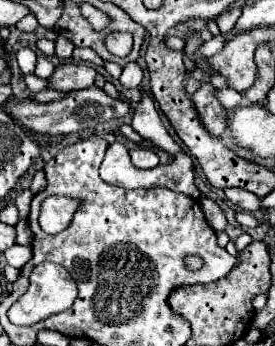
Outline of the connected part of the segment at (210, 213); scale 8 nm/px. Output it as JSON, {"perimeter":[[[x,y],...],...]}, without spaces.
{"perimeter":[[[201,198],[201,200],[199,200],[199,206],[201,206],[207,222],[211,224],[211,228],[213,228],[215,232],[223,232],[223,230],[227,228],[229,222],[227,222],[223,210],[219,208],[219,204],[217,204],[215,200],[211,200],[211,198]]]}

